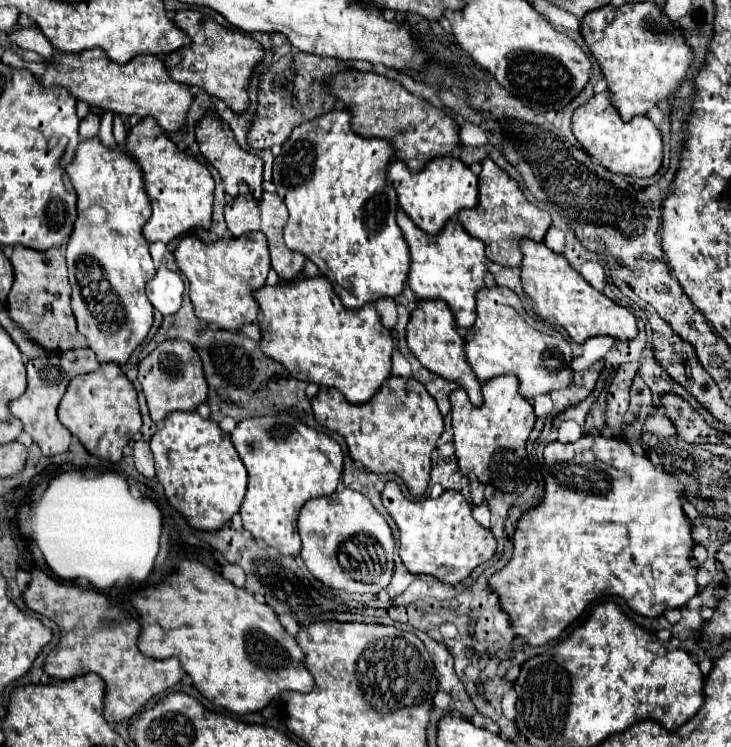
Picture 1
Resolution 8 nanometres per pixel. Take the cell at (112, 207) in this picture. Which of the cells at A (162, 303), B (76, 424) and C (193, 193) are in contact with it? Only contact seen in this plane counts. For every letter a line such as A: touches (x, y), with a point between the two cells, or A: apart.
A: touches (146, 293)
B: touches (110, 362)
C: touches (144, 190)

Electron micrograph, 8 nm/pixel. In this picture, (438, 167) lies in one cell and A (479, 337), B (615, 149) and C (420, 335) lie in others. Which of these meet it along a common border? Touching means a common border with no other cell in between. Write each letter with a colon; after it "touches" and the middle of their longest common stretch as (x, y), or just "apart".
A: apart
B: apart
C: apart

